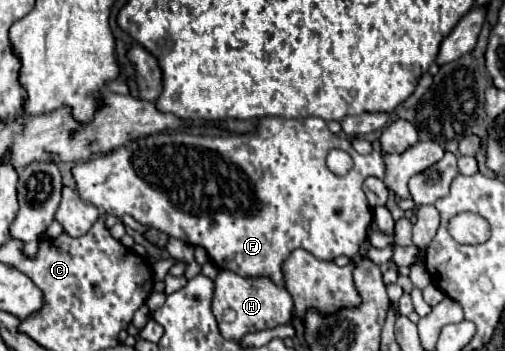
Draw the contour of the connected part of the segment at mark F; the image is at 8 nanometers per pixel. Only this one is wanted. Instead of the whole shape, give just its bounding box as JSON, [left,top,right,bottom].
[73,118,385,286]

